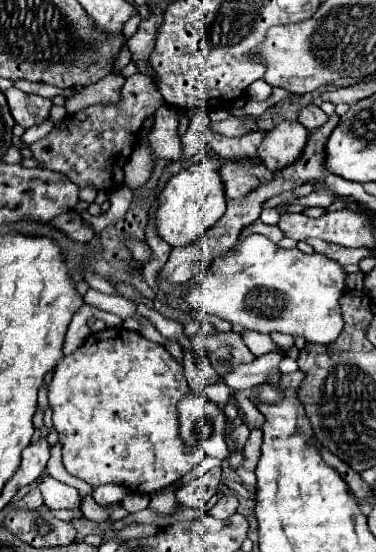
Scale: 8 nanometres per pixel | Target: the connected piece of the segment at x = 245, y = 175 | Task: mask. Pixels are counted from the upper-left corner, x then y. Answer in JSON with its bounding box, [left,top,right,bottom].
[221,161,273,199]

